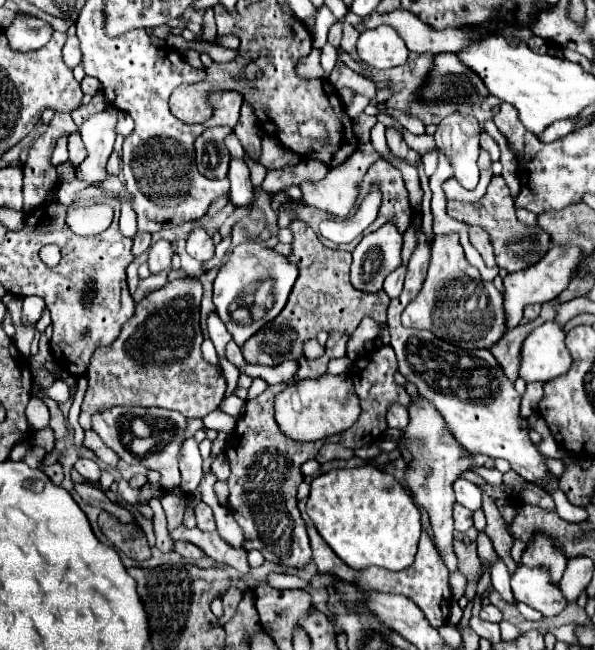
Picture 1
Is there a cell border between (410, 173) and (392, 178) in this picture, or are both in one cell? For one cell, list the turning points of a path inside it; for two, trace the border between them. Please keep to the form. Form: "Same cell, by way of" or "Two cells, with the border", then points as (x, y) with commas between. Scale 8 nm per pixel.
Two cells, with the border (394, 167), (397, 167), (402, 172), (404, 183), (406, 184), (409, 193), (409, 202), (410, 205), (413, 207), (413, 210), (415, 211)

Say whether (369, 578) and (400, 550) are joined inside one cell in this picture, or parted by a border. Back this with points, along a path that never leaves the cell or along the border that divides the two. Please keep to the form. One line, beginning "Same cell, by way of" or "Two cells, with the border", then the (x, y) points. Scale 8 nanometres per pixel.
Two cells, with the border (359, 570), (378, 566), (398, 572), (403, 571), (406, 567), (410, 567), (415, 561), (421, 532), (423, 531)

